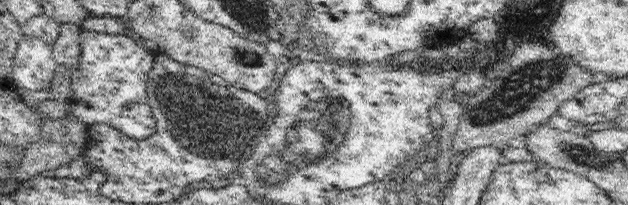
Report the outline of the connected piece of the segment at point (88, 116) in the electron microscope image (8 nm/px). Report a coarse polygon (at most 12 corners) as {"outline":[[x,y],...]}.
{"outline":[[79,29],[68,108],[134,140],[156,132],[153,54]]}

